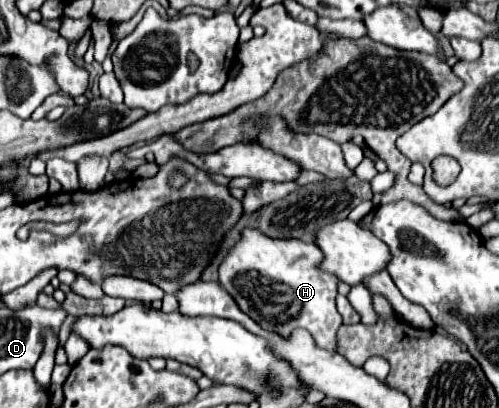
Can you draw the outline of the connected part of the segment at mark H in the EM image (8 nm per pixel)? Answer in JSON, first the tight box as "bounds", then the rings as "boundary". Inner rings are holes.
{"bounds":[218,227,342,351],"boundary":[[[244,227],[240,241],[228,251],[218,267],[220,285],[234,297],[238,307],[268,331],[288,335],[302,327],[310,331],[318,347],[336,351],[336,331],[342,317],[336,311],[338,277],[318,269],[322,251],[300,239],[272,239],[260,229]]]}

